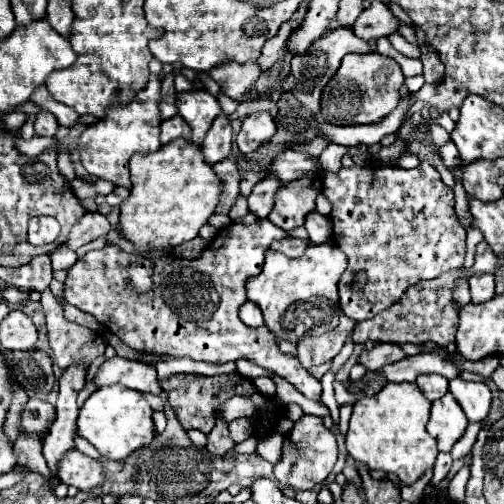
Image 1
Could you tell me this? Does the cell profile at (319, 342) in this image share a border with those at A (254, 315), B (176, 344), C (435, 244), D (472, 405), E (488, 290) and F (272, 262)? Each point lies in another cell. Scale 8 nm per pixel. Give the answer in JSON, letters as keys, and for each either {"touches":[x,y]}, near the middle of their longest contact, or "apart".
{"A":"apart","B":{"touches":[300,363]},"C":{"touches":[349,317]},"D":"apart","E":"apart","F":{"touches":[323,333]}}

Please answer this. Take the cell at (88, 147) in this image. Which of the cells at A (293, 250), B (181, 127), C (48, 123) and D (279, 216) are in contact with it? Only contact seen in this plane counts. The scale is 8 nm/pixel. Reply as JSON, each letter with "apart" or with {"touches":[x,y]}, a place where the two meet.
{"A":"apart","B":{"touches":[159,133]},"C":"apart","D":"apart"}

